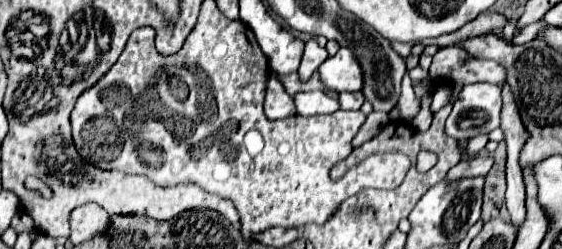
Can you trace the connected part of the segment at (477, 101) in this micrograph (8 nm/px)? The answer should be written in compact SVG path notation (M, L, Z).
M494 84L464 86L464 96L458 96L446 120L446 134L462 144L478 134L488 134L500 126L502 88Z

